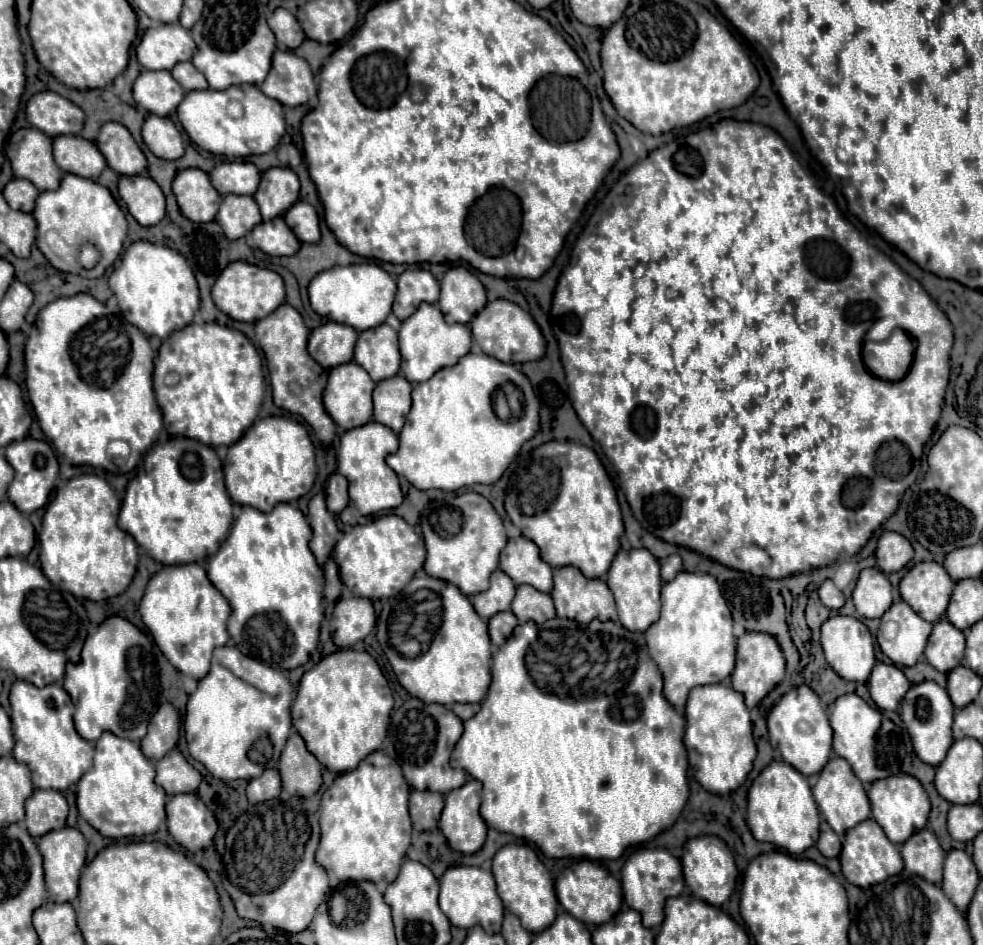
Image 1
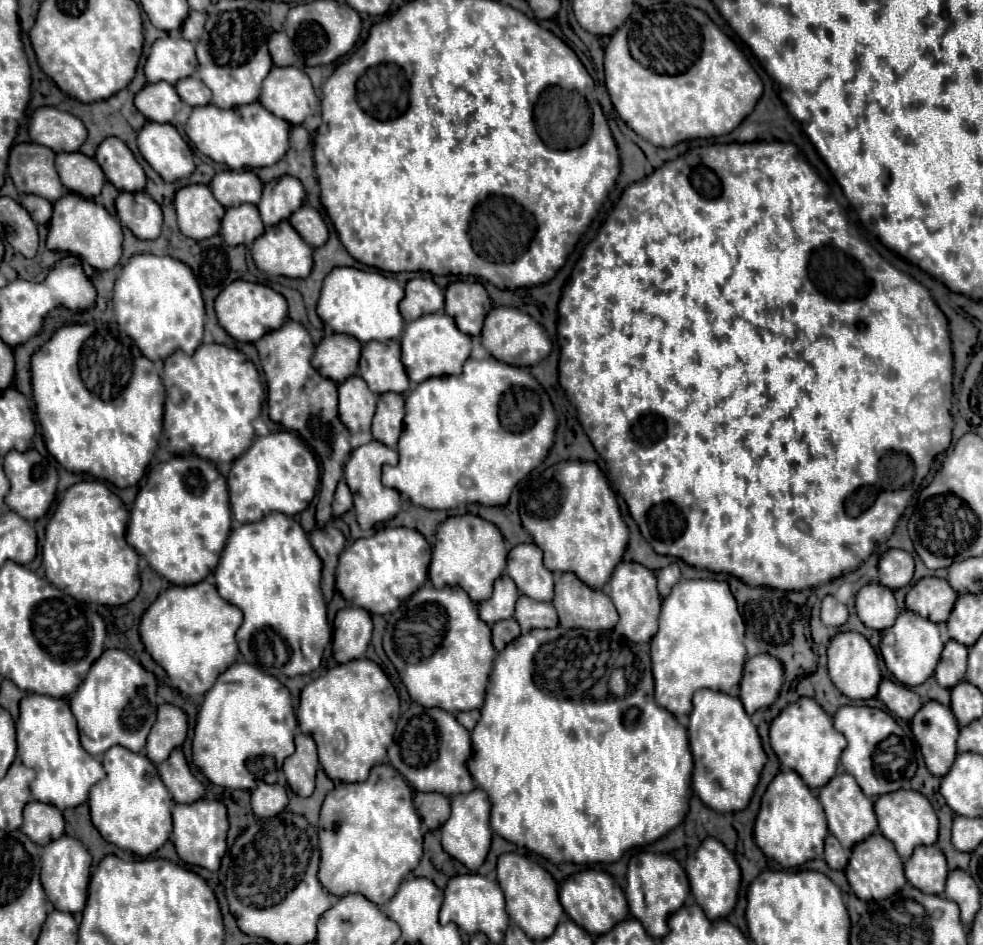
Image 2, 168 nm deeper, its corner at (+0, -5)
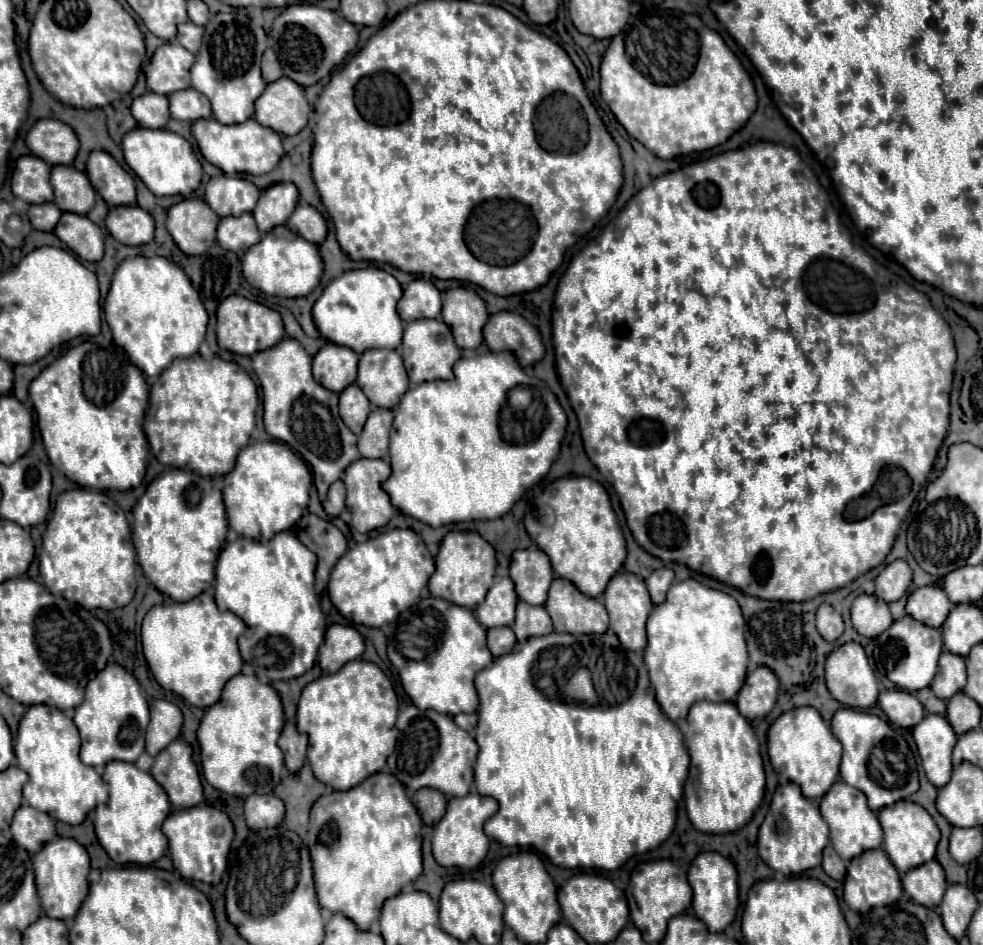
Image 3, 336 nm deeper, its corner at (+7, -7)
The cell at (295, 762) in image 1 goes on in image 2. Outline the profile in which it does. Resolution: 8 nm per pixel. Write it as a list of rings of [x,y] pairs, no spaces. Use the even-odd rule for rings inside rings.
[[[296,734],[296,752],[290,758],[286,758],[282,770],[294,794],[304,798],[312,796],[316,788],[318,754],[316,754],[316,744],[310,736]]]

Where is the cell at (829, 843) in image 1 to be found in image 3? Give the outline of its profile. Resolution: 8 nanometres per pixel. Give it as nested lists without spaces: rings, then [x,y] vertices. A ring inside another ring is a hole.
[[[827,846],[823,850],[823,870],[827,872],[827,876],[831,876],[833,880],[843,880],[845,878],[845,872],[847,872],[847,866],[845,862],[837,856],[837,852]]]

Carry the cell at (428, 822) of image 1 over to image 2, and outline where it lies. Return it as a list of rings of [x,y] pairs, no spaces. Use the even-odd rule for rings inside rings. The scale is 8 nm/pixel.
[[[414,794],[414,806],[428,830],[438,830],[450,816],[450,800],[442,794]]]

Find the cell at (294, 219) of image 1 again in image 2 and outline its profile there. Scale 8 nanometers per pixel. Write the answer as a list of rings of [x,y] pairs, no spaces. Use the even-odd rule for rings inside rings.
[[[304,204],[298,212],[290,216],[290,224],[294,226],[294,230],[298,230],[298,234],[302,234],[302,240],[312,248],[322,246],[328,240],[328,228],[324,220],[308,204]]]

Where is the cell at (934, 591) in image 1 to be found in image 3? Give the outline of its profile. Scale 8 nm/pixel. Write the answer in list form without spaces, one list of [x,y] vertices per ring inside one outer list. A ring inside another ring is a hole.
[[[923,586],[909,594],[907,614],[931,628],[941,628],[953,604],[939,586]]]

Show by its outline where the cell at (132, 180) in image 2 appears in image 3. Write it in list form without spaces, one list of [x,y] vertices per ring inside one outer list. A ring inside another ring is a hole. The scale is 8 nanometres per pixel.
[[[91,152],[87,160],[87,176],[107,206],[135,204],[133,178],[107,152]]]

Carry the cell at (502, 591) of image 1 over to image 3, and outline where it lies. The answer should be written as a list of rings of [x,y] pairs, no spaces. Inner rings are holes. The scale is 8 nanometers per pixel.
[[[509,576],[497,578],[493,588],[489,590],[487,598],[479,608],[475,610],[477,620],[485,628],[495,628],[495,626],[511,626],[515,622],[515,606],[517,606],[517,592],[515,584]]]

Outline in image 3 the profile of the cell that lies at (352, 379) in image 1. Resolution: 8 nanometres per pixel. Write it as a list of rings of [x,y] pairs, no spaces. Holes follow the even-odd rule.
[[[357,384],[347,386],[339,394],[339,414],[347,424],[347,428],[351,428],[351,432],[359,434],[363,430],[369,412],[371,412],[371,402]]]

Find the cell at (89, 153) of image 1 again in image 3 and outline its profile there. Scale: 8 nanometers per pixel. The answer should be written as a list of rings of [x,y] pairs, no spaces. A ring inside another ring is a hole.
[[[53,166],[51,186],[55,190],[55,204],[61,212],[85,216],[95,204],[95,190],[91,188],[91,182],[73,166]]]

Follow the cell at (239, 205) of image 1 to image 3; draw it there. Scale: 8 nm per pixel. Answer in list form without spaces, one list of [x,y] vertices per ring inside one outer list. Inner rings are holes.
[[[241,214],[237,218],[227,216],[219,220],[219,228],[217,228],[219,246],[231,252],[243,254],[247,252],[247,248],[251,248],[251,244],[257,244],[259,240],[261,240],[261,234],[251,214]]]

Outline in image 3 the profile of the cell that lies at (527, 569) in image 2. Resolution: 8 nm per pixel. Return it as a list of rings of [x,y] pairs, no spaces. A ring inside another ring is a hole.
[[[527,548],[513,552],[511,580],[519,598],[527,604],[545,604],[547,590],[553,580],[553,568],[549,556],[539,548]]]

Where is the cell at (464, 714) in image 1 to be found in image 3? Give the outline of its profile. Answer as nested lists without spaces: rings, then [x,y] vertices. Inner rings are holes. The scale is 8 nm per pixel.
[[[457,714],[455,716],[455,722],[465,732],[473,732],[475,730],[475,724],[477,724],[477,714]]]

